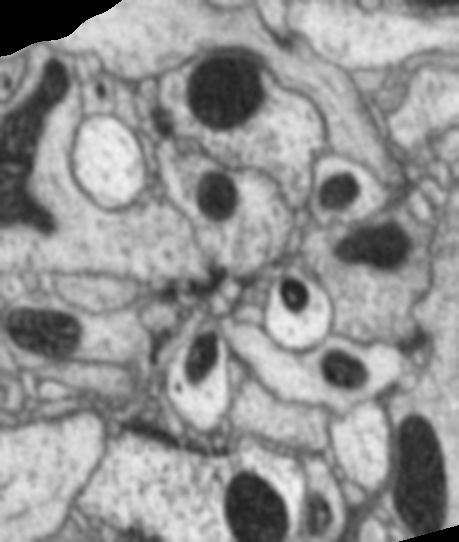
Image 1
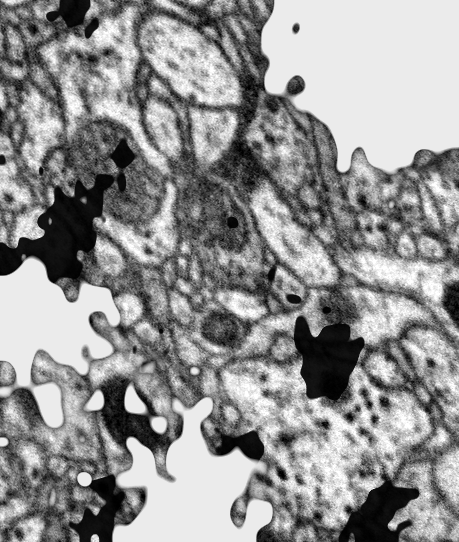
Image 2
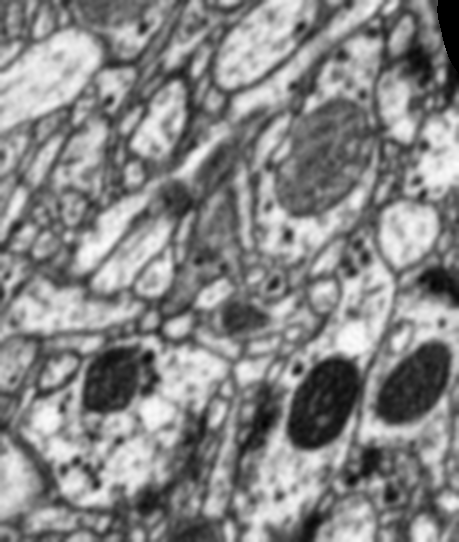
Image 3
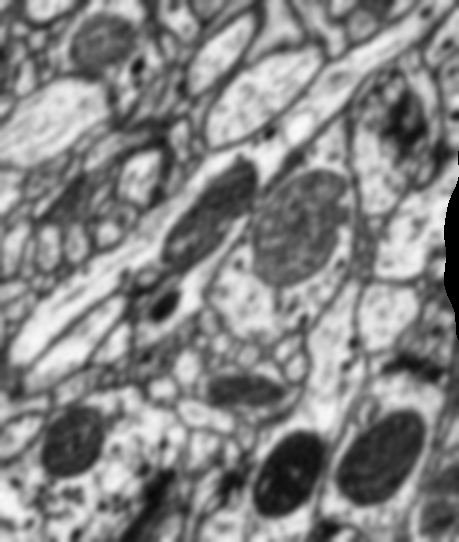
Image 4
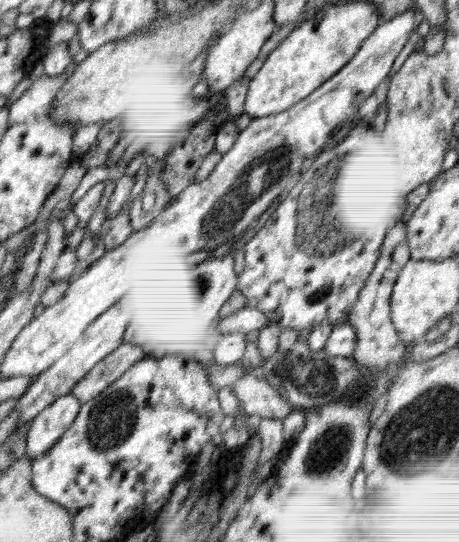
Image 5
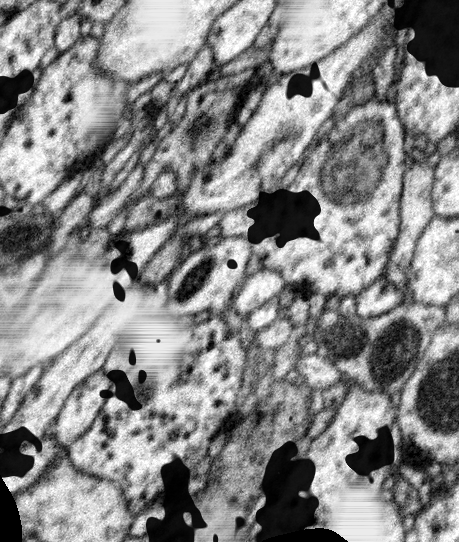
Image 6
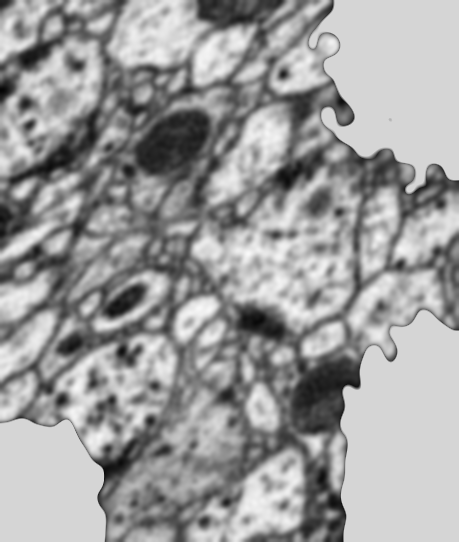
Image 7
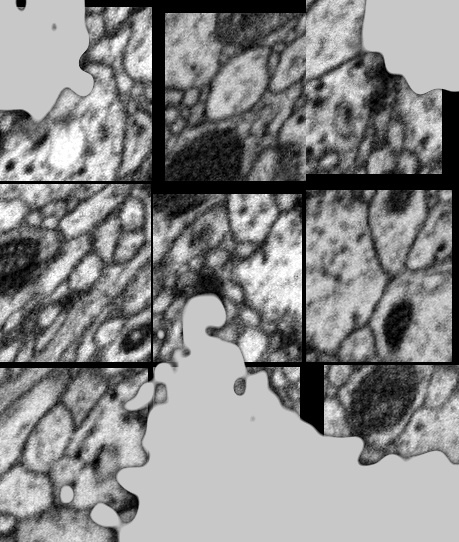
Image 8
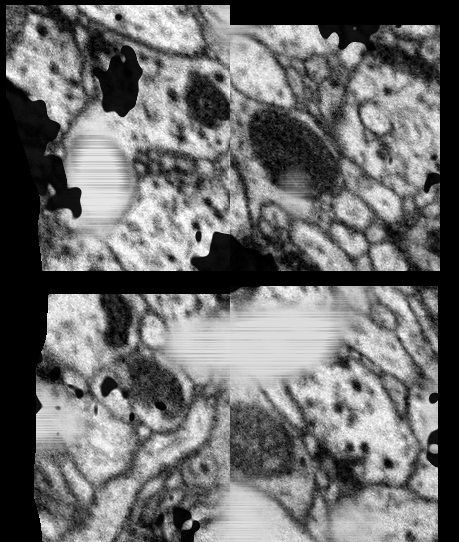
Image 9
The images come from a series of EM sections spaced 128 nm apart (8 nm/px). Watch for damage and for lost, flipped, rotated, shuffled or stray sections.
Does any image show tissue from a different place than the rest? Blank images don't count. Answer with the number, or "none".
1

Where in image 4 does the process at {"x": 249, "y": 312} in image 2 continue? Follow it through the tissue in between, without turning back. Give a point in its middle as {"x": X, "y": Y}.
{"x": 189, "y": 364}

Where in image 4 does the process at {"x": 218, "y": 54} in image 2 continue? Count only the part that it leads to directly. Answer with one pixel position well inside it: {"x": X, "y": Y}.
{"x": 256, "y": 96}

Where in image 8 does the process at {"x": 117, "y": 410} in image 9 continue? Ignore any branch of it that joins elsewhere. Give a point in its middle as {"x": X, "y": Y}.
{"x": 445, "y": 381}

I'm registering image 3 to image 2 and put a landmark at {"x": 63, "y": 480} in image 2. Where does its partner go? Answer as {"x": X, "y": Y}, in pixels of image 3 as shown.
{"x": 385, "y": 466}

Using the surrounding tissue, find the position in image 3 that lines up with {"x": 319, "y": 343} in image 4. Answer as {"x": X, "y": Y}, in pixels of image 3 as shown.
{"x": 351, "y": 269}

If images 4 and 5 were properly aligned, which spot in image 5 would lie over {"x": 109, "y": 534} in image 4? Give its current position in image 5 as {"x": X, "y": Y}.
{"x": 148, "y": 514}

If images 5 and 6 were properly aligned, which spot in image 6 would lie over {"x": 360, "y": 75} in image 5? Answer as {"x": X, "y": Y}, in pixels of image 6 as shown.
{"x": 371, "y": 34}

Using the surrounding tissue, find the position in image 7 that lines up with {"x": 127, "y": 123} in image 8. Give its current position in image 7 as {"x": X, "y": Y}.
{"x": 118, "y": 95}

